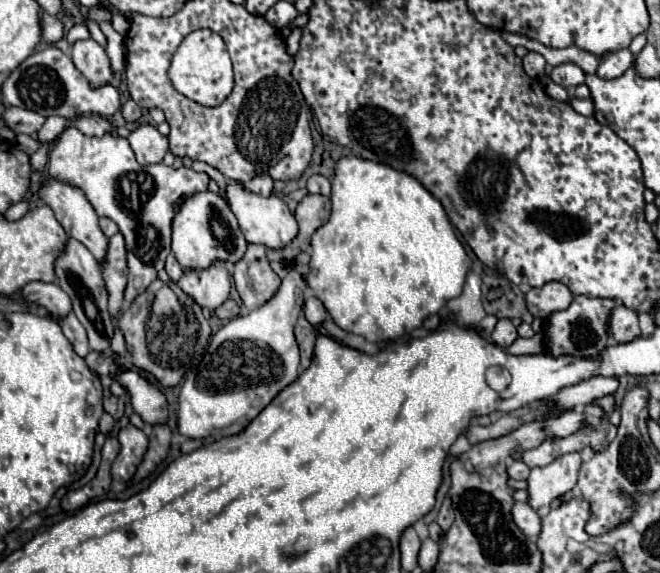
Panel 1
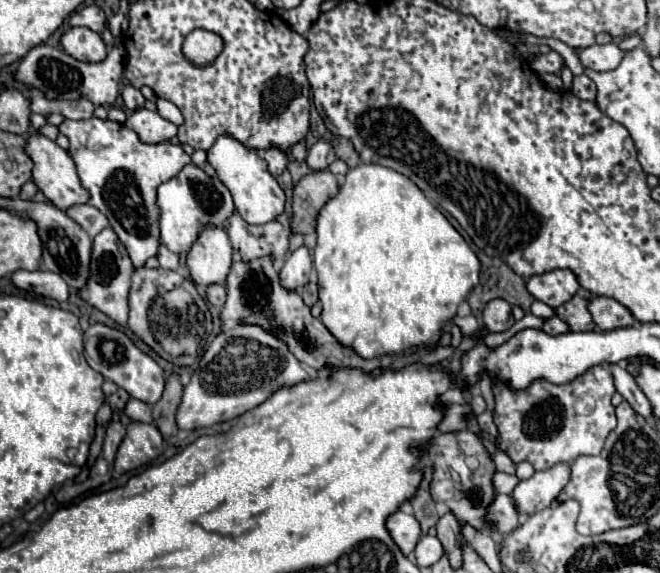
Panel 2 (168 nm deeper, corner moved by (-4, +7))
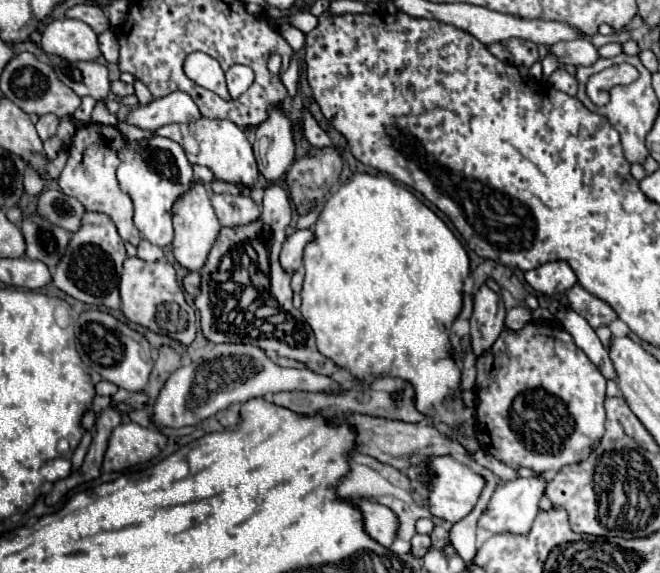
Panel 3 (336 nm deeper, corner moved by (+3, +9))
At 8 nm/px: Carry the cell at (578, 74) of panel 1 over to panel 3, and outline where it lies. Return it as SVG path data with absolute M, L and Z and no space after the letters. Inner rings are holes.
M512 37L512 39L502 41L502 45L512 53L512 57L516 57L516 65L532 67L532 63L538 59L538 49L536 49L536 43L532 41Z

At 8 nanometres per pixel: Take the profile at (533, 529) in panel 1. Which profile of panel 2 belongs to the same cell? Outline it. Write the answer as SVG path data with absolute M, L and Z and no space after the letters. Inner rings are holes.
M497 495L495 503L491 503L491 511L487 511L489 523L497 529L497 533L509 535L519 527L519 509L511 495Z

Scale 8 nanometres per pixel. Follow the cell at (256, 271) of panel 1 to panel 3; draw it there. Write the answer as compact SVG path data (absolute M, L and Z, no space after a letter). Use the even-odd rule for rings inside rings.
M210 191L212 207L222 225L246 225L260 217L256 203L248 195L230 195L230 193L214 193Z

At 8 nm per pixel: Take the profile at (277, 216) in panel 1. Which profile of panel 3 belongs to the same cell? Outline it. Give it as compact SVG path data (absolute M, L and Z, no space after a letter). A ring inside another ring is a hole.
M200 117L198 121L194 123L184 123L184 125L164 125L160 129L154 131L154 135L162 135L162 137L170 137L172 141L180 143L182 149L184 149L184 141L186 137L194 139L196 143L196 149L194 151L186 151L186 157L190 163L196 163L196 165L206 165L214 171L216 179L220 181L226 181L226 183L240 183L244 185L248 191L252 189L252 185L256 183L258 179L258 167L256 167L256 159L254 159L254 153L252 153L252 145L248 143L242 127L238 127L236 123L232 121L222 121L222 119L206 119L206 117Z

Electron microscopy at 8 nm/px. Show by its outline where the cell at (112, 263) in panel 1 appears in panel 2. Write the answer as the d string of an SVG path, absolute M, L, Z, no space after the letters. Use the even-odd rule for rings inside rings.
M107 227L93 239L93 253L91 253L91 283L87 283L87 291L83 291L83 299L111 317L115 323L125 325L127 323L127 295L131 287L131 277L135 273L135 267L131 265L131 259L119 241L117 233Z

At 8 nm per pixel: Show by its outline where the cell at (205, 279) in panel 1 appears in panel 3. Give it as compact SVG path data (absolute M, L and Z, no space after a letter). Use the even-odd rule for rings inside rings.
M194 181L186 193L182 193L176 203L172 205L172 221L174 221L174 241L172 251L176 261L186 267L188 271L200 271L204 267L204 261L212 249L212 241L216 241L222 225L210 205L208 191L204 183Z

